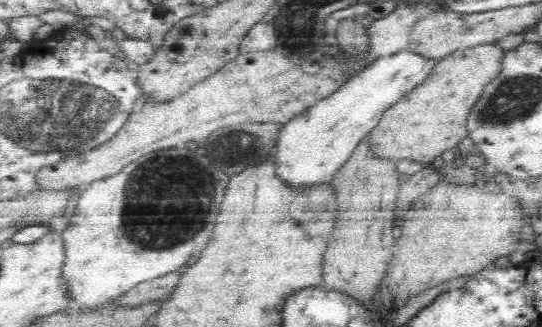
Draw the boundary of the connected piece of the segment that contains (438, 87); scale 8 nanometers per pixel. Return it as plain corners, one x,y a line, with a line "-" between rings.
492,42
456,50
442,57
438,61
433,75
429,75
419,87
415,87
399,103
389,107
389,111
385,111
385,115
381,115
379,125
371,131
373,153
379,153
381,157
393,157
393,159
411,157
411,159
417,159
421,163
429,164
436,161
446,150
455,149
456,145
453,143
460,143
461,139
468,135
465,123
467,123
469,111
479,101
486,87
490,86
503,73
503,69
505,69
504,59
507,54
508,51

